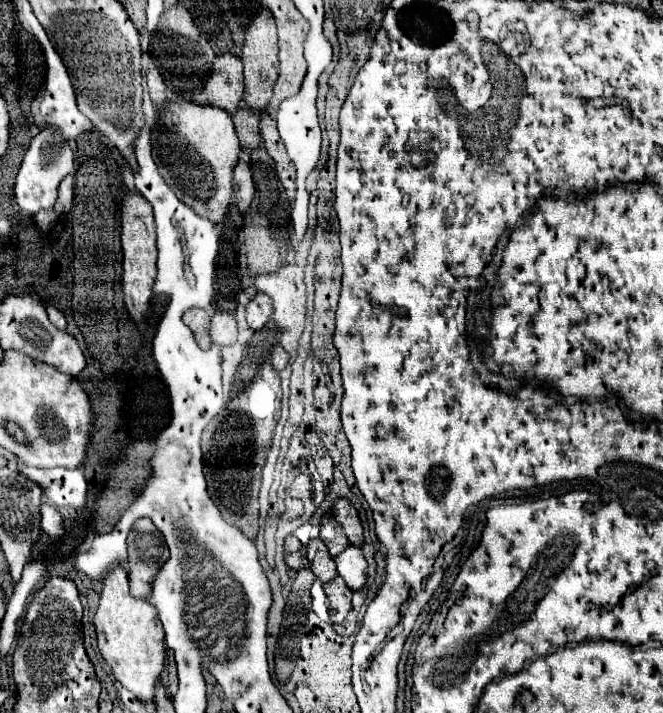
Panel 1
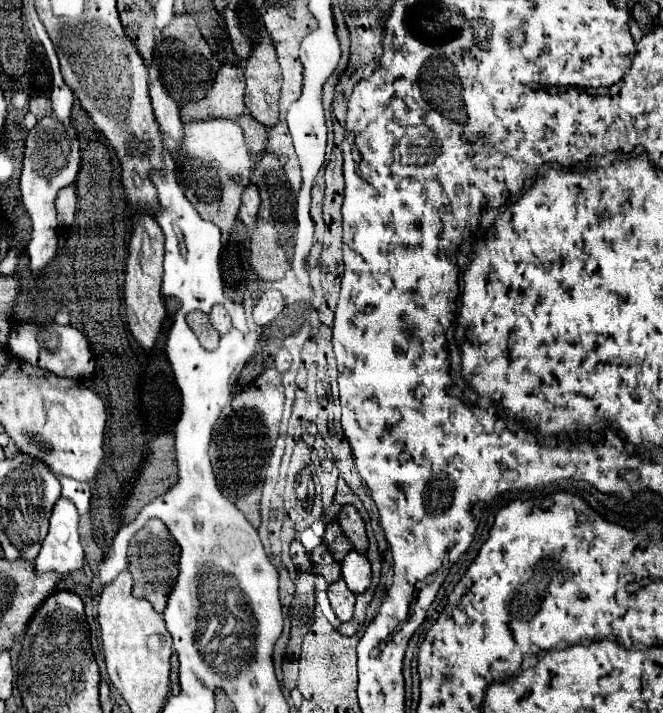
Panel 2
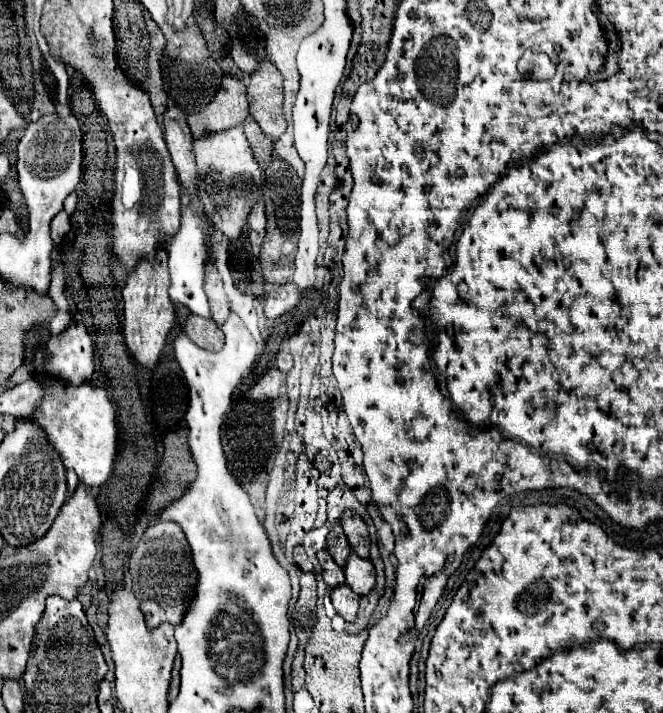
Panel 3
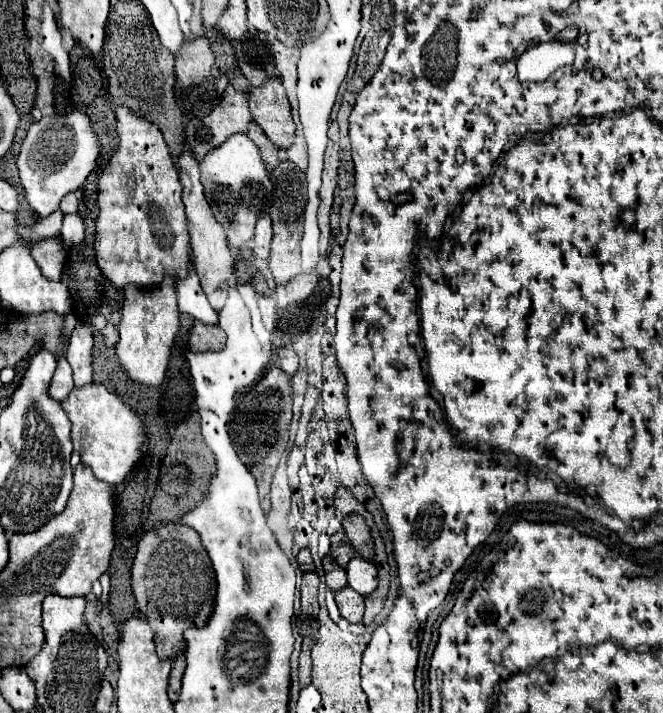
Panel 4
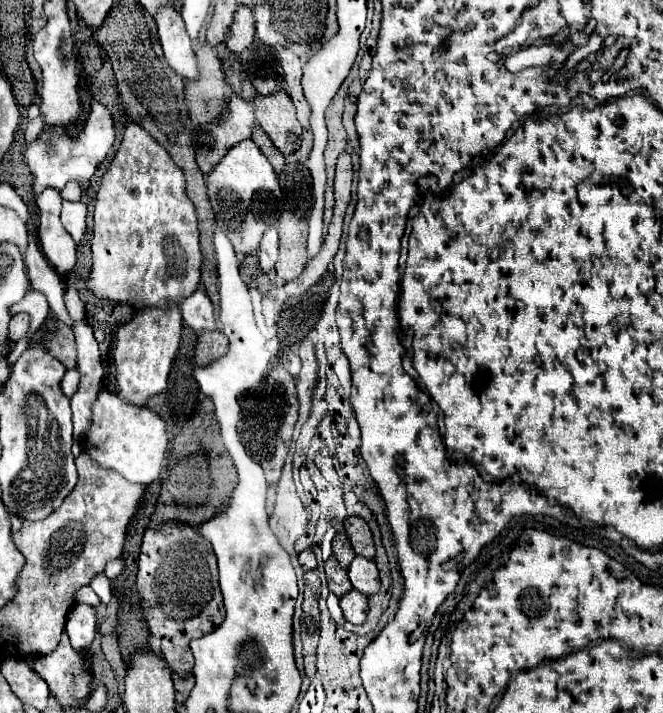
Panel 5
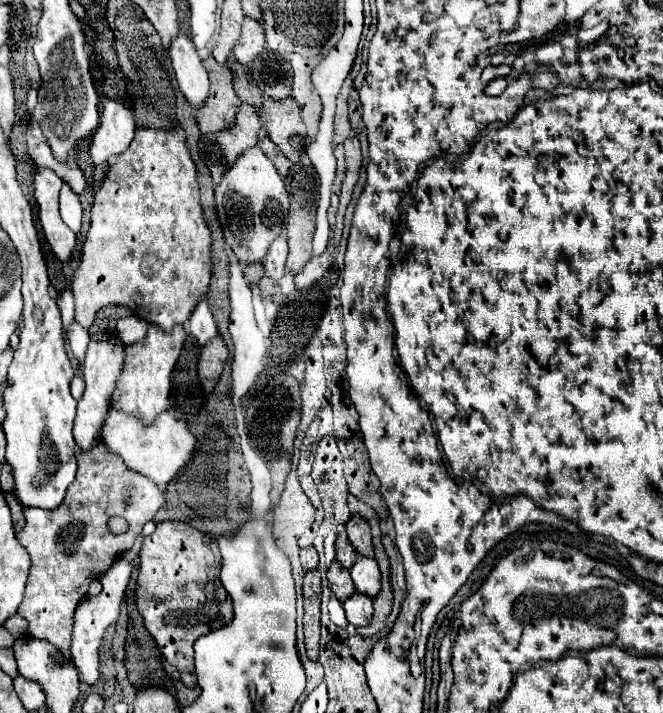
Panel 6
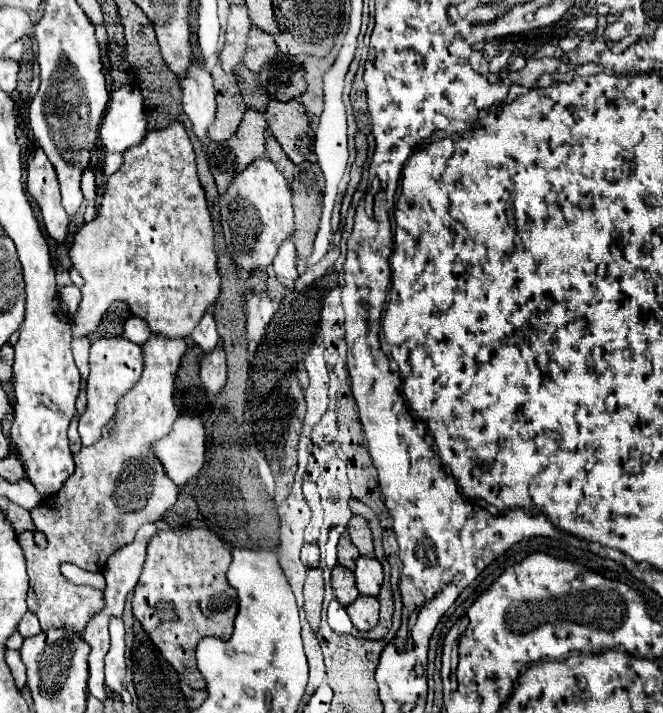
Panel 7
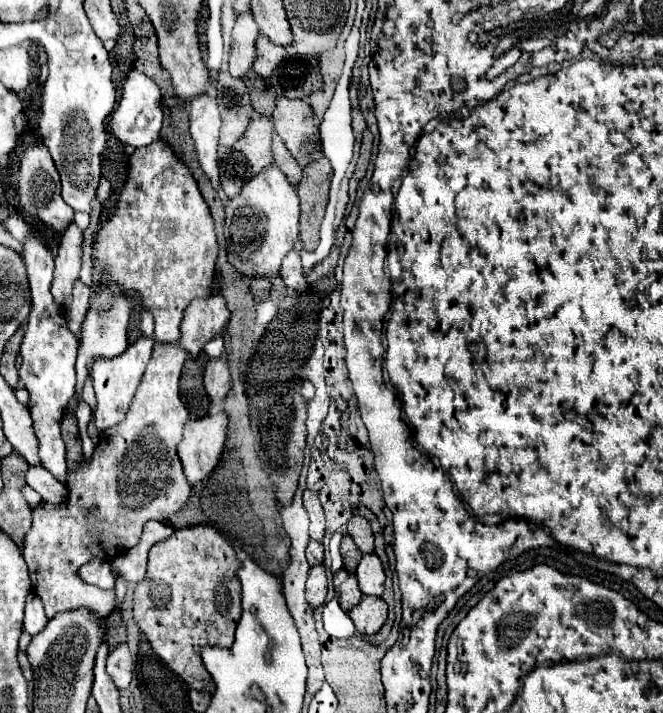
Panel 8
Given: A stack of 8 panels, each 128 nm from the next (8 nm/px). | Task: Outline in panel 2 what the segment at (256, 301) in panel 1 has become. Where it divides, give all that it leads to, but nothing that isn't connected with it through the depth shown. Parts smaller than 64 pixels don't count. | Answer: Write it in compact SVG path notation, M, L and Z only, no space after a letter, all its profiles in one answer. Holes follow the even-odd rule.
M266 290L260 294L256 306L254 306L254 322L258 326L270 324L282 310L286 308L284 296L278 290Z

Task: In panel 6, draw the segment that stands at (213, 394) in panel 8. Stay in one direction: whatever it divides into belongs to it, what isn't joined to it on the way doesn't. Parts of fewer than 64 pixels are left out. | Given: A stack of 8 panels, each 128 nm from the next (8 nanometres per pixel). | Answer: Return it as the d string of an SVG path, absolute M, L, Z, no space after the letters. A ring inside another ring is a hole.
M220 336L212 338L212 340L202 348L202 354L200 354L200 360L198 360L198 376L200 376L202 380L218 382L226 358L228 358L228 348L226 348L224 340L222 340Z

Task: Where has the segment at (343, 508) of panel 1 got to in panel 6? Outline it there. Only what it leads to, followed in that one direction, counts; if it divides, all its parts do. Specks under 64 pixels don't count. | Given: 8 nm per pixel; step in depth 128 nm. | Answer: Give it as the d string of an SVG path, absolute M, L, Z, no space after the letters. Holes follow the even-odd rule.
M352 516L346 524L346 532L348 532L348 538L360 556L374 556L370 526L362 516Z

